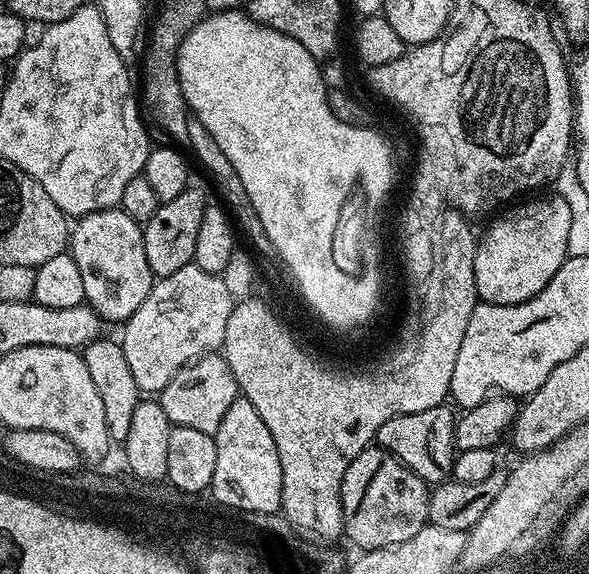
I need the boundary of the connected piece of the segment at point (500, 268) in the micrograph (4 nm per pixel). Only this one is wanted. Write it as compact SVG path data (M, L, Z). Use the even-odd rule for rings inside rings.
M550 193L544 199L531 198L535 197L524 198L519 201L524 203L516 202L500 210L490 220L492 223L487 232L478 236L473 273L477 293L484 303L517 305L529 301L549 285L553 273L557 273L569 258L566 249L570 229L569 205L556 193Z

